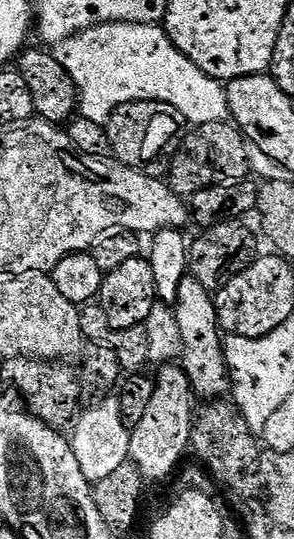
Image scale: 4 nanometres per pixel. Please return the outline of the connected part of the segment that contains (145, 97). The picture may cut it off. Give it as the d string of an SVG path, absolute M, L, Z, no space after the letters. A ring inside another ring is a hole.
M104 23L83 33L77 33L53 46L52 52L57 61L65 64L68 75L76 90L76 109L81 116L94 123L105 126L106 120L124 103L133 101L159 101L168 103L184 115L191 126L197 127L204 123L216 123L230 117L230 108L226 98L223 82L210 77L196 63L192 63L172 43L165 28L161 24L145 25L144 23Z

